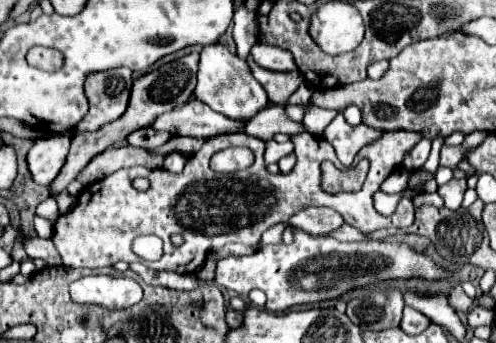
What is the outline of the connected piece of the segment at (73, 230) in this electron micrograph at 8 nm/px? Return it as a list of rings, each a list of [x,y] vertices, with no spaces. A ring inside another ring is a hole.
[[[387,131],[379,139],[379,143],[373,143],[359,153],[361,159],[367,153],[367,159],[371,163],[363,189],[357,193],[329,195],[319,187],[321,183],[319,165],[325,159],[337,161],[337,155],[333,151],[333,145],[317,135],[299,133],[291,137],[293,143],[299,143],[299,153],[293,171],[287,175],[271,175],[265,169],[263,163],[265,141],[261,141],[259,137],[251,137],[245,133],[209,137],[179,175],[173,175],[165,169],[149,171],[145,167],[129,167],[105,177],[101,183],[85,187],[77,195],[75,207],[57,219],[53,229],[55,231],[53,243],[63,259],[63,265],[67,267],[109,267],[117,261],[143,263],[143,259],[133,253],[131,243],[139,235],[157,235],[163,239],[163,257],[155,263],[145,263],[145,265],[157,271],[193,273],[197,271],[197,267],[201,267],[209,251],[219,249],[227,243],[243,243],[253,247],[259,243],[261,233],[265,229],[277,223],[289,223],[289,219],[295,213],[307,207],[335,209],[345,219],[345,223],[353,225],[361,233],[375,231],[381,227],[403,229],[413,223],[413,201],[401,199],[397,211],[389,217],[383,217],[373,209],[373,193],[379,191],[379,183],[399,167],[405,151],[409,151],[409,147],[413,147],[413,143],[417,143],[419,139],[421,135],[417,133]],[[235,145],[249,147],[255,153],[253,165],[233,173],[213,171],[209,167],[211,155]],[[137,177],[149,179],[147,191],[139,191],[133,187],[133,179]],[[171,233],[181,233],[185,237],[185,243],[181,247],[173,247],[169,241]]]

